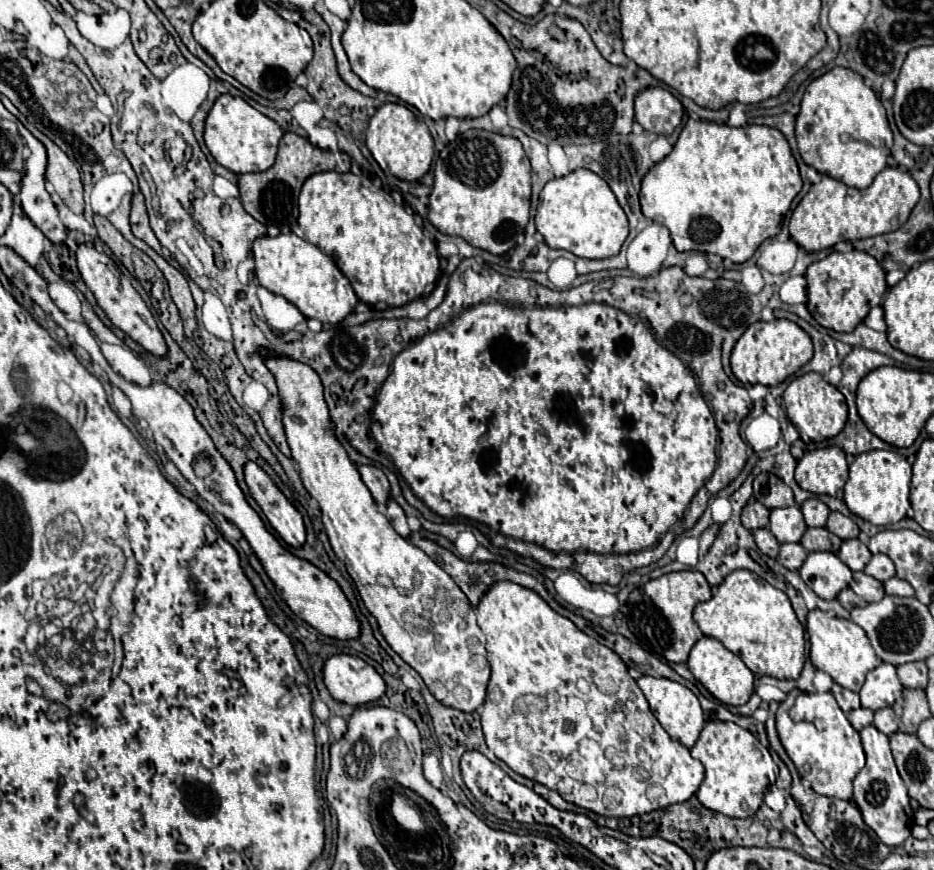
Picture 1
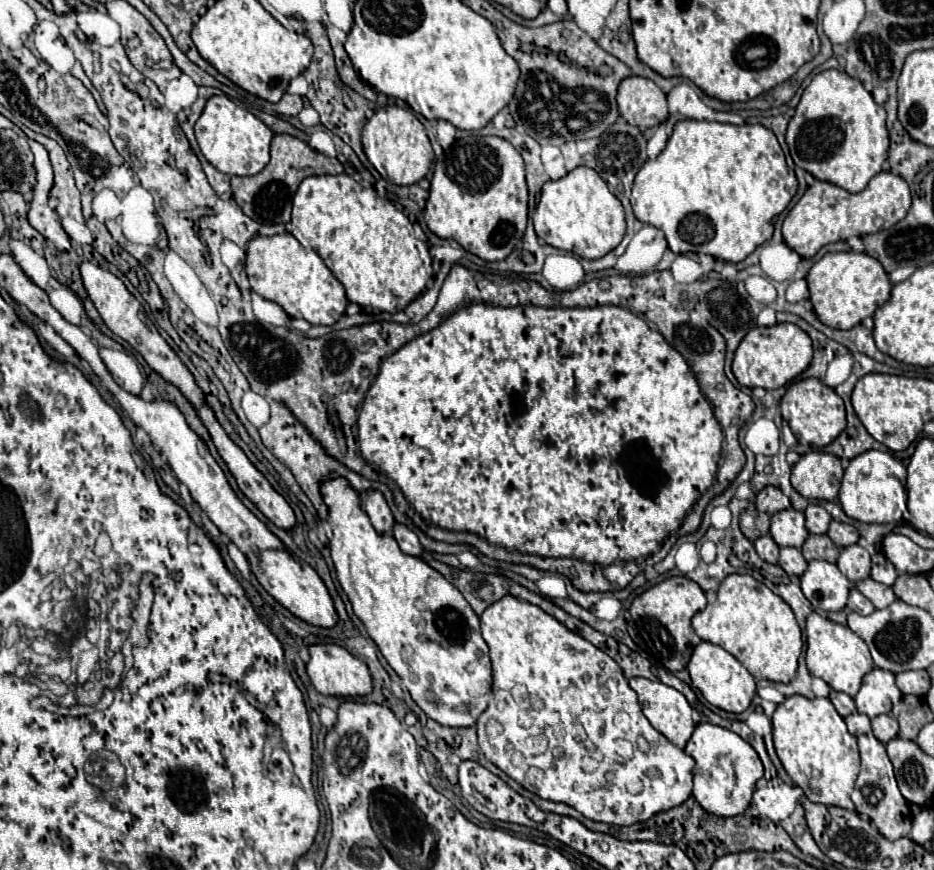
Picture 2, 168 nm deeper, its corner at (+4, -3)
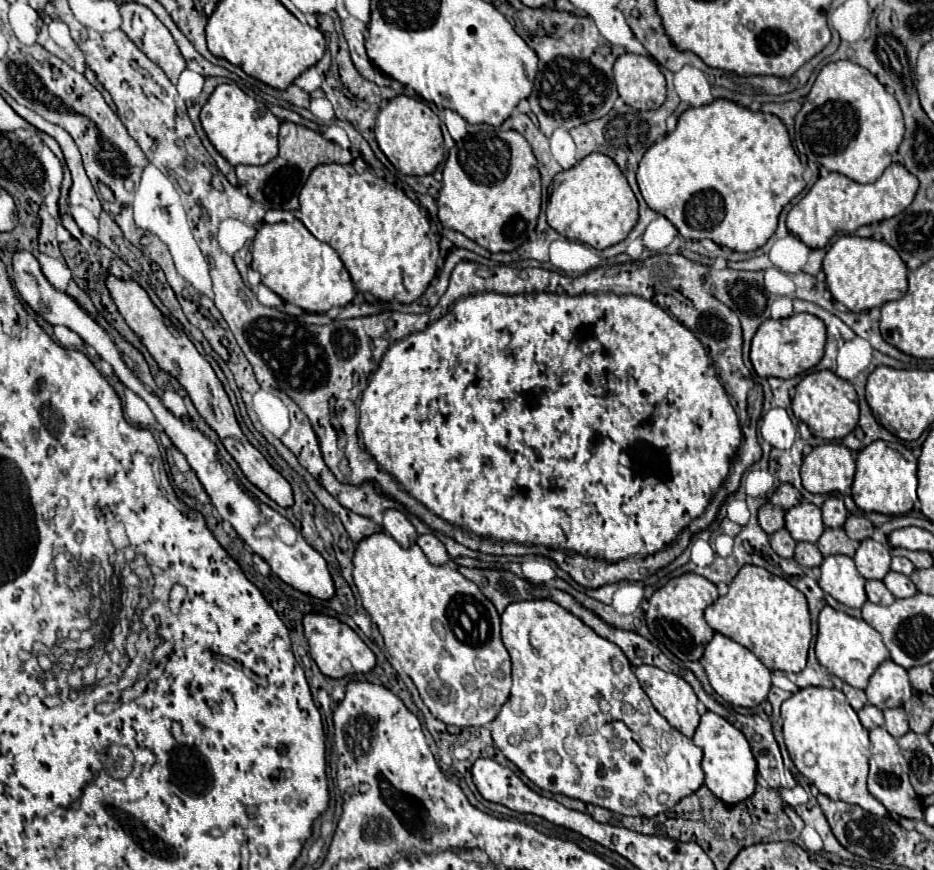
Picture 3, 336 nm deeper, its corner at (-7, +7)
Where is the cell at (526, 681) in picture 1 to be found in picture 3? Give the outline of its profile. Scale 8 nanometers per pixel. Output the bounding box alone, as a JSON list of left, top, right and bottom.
[490,598,704,818]

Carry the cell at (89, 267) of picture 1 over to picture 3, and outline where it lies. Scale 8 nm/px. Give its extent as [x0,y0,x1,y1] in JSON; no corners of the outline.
[106,272,294,508]

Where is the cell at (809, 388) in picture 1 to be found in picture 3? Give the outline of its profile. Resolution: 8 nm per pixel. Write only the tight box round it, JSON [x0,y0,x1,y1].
[792,370,858,440]

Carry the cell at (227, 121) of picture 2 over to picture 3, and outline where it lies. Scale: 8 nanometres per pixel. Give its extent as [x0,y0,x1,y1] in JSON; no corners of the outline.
[200,84,280,164]

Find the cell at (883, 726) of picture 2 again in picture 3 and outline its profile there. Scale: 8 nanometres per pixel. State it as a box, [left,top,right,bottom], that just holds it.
[884,708,910,738]

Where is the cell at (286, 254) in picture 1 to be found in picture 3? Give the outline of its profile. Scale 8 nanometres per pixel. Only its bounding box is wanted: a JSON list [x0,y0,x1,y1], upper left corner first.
[252,222,356,312]

